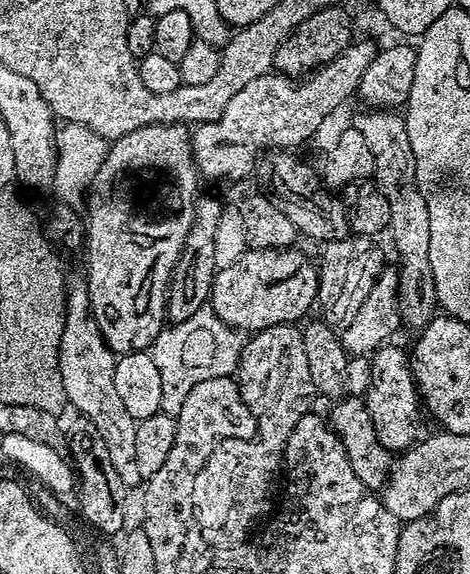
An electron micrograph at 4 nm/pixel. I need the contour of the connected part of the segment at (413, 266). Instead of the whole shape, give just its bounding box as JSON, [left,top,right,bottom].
[352,108,438,330]

